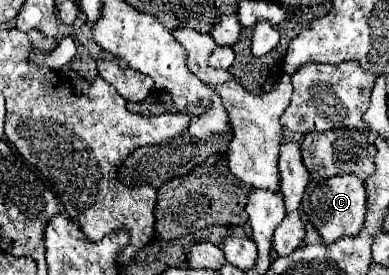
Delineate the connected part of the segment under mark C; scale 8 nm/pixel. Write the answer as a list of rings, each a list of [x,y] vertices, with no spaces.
[[[334,176],[330,180],[310,180],[302,198],[302,208],[324,244],[334,244],[344,236],[356,236],[364,224],[366,190],[356,176]]]

